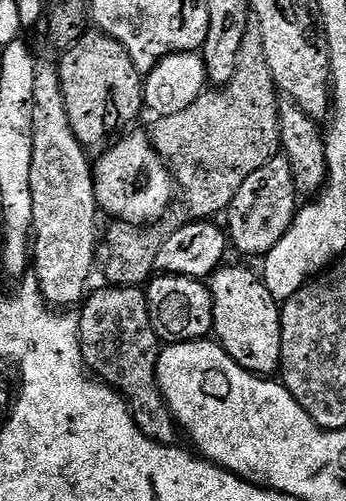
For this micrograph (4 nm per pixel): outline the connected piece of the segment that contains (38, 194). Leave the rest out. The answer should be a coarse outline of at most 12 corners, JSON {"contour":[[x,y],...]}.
{"contour":[[38,63],[33,277],[52,307],[89,290],[101,211],[59,67]]}

